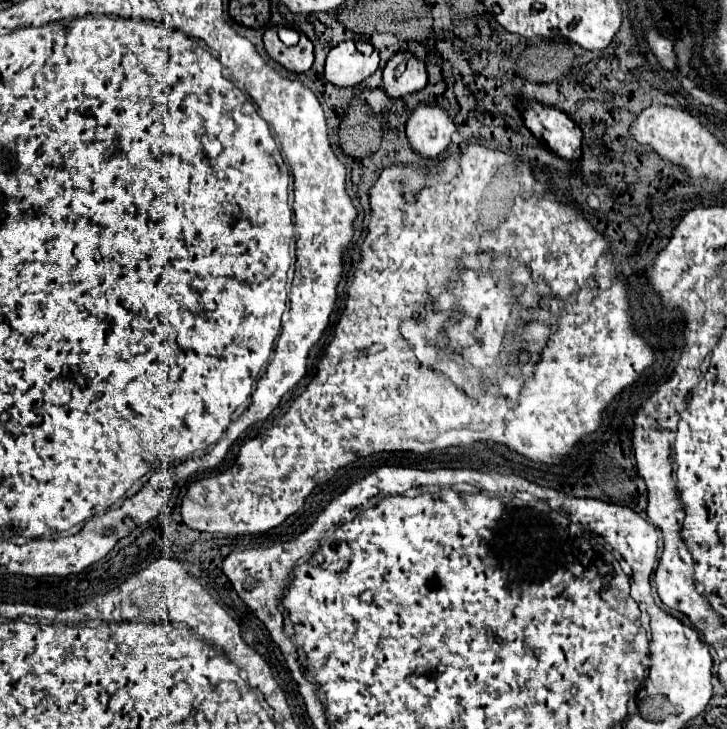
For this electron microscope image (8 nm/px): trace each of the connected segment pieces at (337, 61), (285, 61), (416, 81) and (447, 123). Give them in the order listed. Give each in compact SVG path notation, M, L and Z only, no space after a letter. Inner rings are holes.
M340 42L328 52L324 78L340 88L358 86L378 70L378 52L366 42Z
M268 28L264 34L264 48L274 62L296 74L308 72L314 62L314 46L304 34L300 34L300 42L296 46L286 46L278 38L278 30Z
M398 52L394 58L388 60L384 68L384 92L388 98L398 100L410 94L416 94L426 86L426 68L420 60L416 60L408 52ZM400 62L406 62L406 70L396 76L396 68Z
M420 104L406 122L406 136L410 148L422 158L438 158L456 132L448 114L438 106Z

